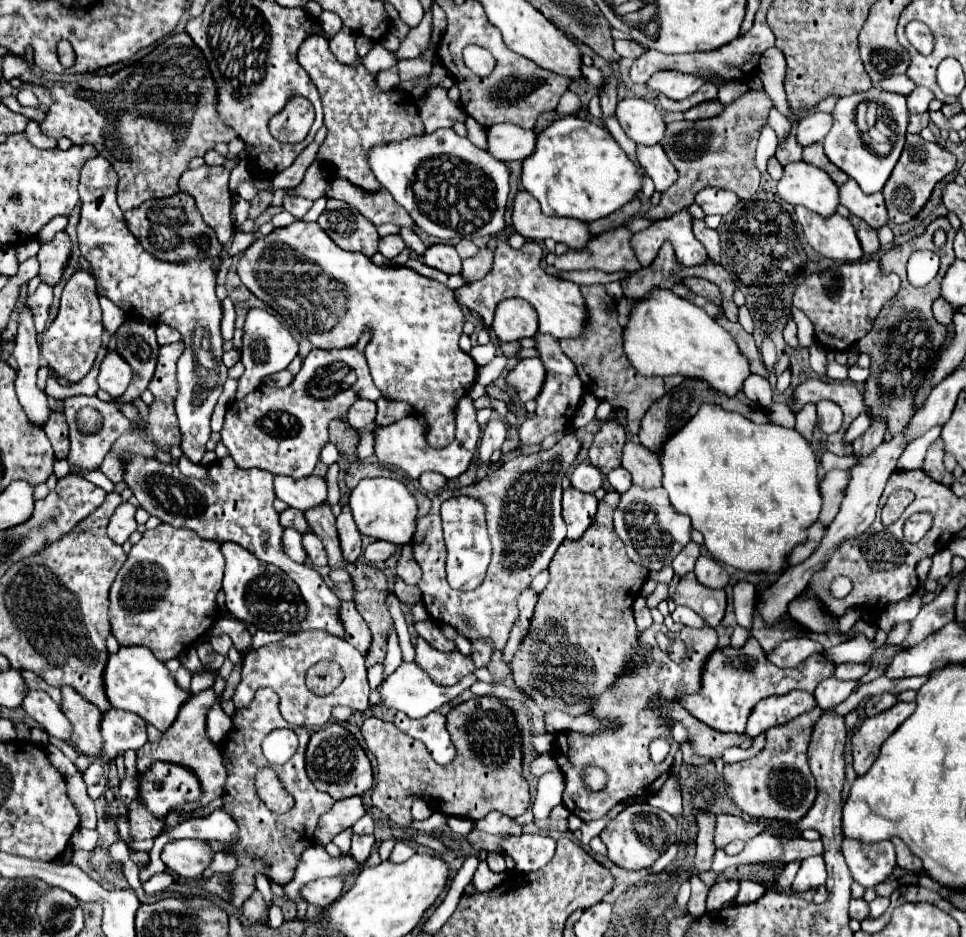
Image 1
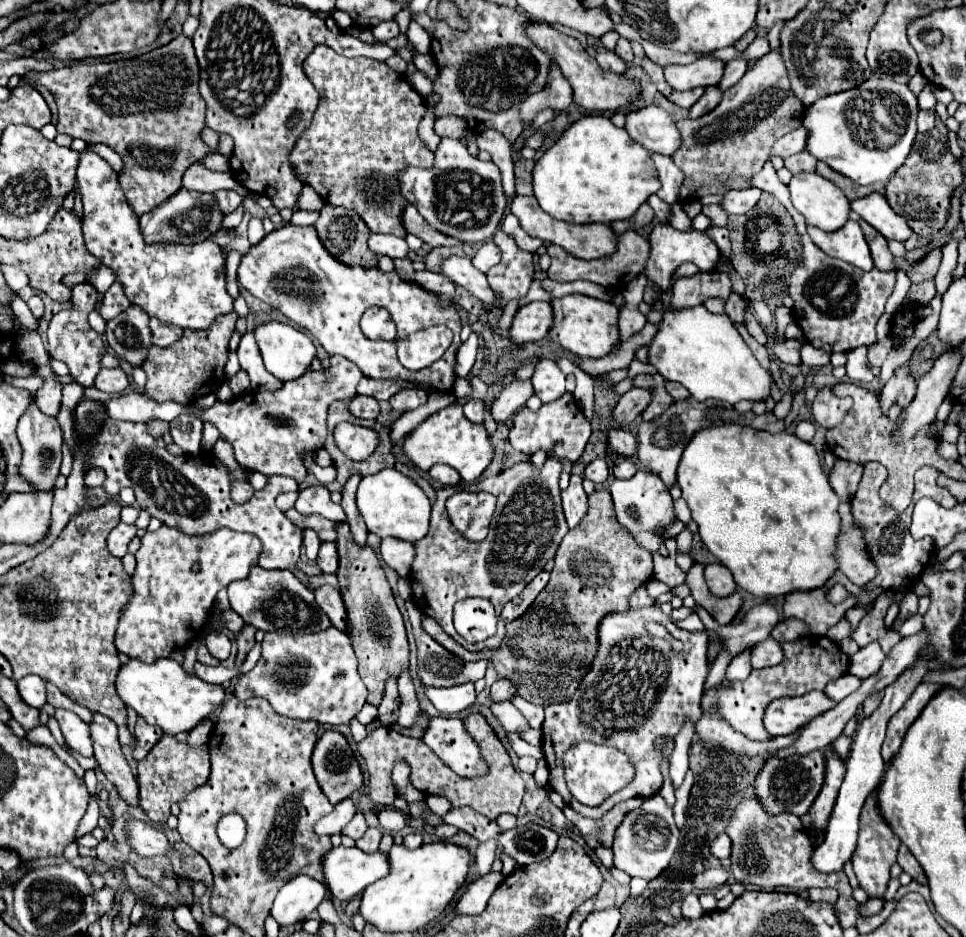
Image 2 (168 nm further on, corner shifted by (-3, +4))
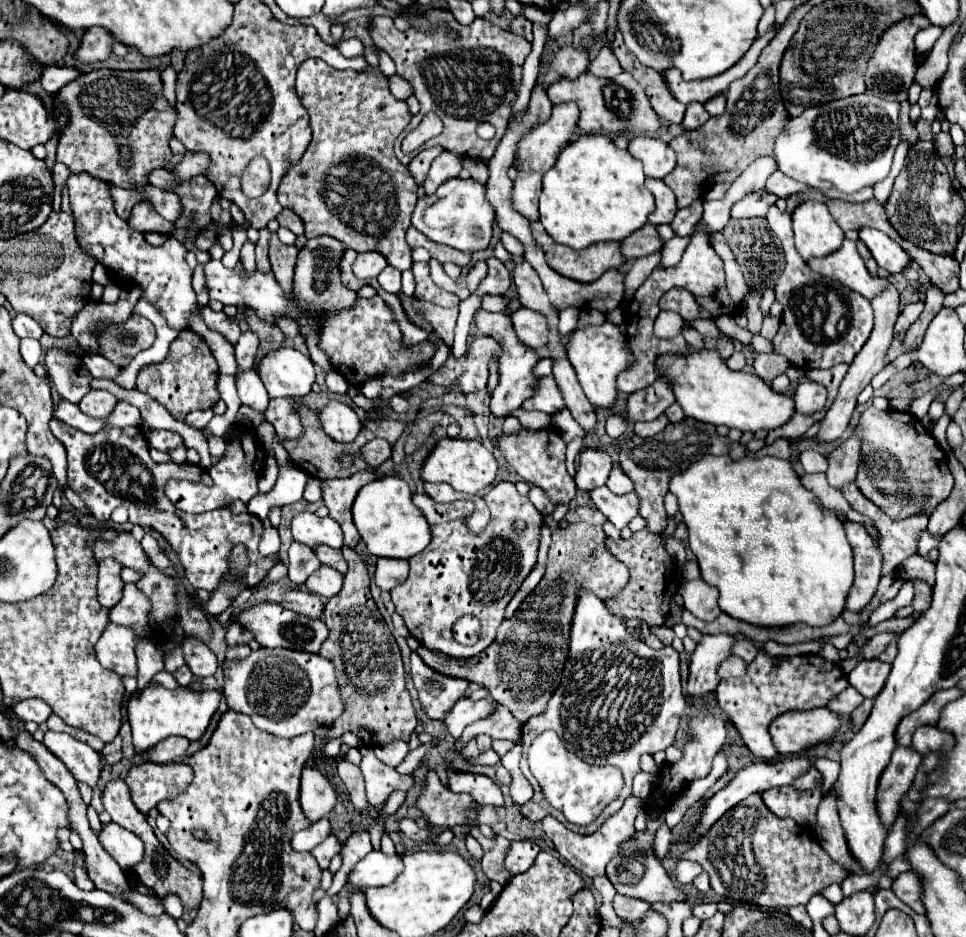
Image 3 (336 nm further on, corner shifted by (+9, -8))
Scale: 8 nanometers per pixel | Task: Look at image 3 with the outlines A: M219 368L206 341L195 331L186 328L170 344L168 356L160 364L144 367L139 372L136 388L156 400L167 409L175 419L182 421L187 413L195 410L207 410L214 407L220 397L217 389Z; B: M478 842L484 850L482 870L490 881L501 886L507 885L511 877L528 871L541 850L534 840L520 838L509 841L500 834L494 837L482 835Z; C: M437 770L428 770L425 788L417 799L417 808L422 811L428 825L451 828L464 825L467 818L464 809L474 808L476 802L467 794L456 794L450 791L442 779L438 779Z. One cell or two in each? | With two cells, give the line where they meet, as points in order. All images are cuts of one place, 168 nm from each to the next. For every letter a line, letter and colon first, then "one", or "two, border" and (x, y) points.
A: one
B: two, border (511, 841), (504, 855), (504, 865), (512, 876)
C: one

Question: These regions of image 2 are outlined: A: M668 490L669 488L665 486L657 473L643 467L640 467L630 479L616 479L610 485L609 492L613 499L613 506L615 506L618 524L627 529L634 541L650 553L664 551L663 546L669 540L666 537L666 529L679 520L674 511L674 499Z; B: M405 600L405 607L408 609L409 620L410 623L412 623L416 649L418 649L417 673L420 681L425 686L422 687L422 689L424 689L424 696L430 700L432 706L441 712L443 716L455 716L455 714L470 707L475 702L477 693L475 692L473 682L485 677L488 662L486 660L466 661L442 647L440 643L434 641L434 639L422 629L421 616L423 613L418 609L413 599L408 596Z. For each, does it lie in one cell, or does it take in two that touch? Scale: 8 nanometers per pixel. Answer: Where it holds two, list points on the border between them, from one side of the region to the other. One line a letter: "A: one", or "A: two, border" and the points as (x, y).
A: one
B: two, border (472, 682), (468, 681), (452, 686), (425, 686)

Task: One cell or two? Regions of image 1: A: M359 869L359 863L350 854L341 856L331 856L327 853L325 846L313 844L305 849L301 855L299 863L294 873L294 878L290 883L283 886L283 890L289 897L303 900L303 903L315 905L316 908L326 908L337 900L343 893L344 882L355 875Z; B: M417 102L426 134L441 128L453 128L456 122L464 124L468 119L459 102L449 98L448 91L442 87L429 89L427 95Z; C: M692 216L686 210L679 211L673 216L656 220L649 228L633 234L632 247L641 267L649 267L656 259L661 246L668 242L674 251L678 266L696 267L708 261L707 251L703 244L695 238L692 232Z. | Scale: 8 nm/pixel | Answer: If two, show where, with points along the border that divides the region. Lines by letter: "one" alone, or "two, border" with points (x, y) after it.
A: two, border (343, 882), (338, 877), (320, 877), (307, 882), (297, 892), (298, 896)
B: one
C: one

